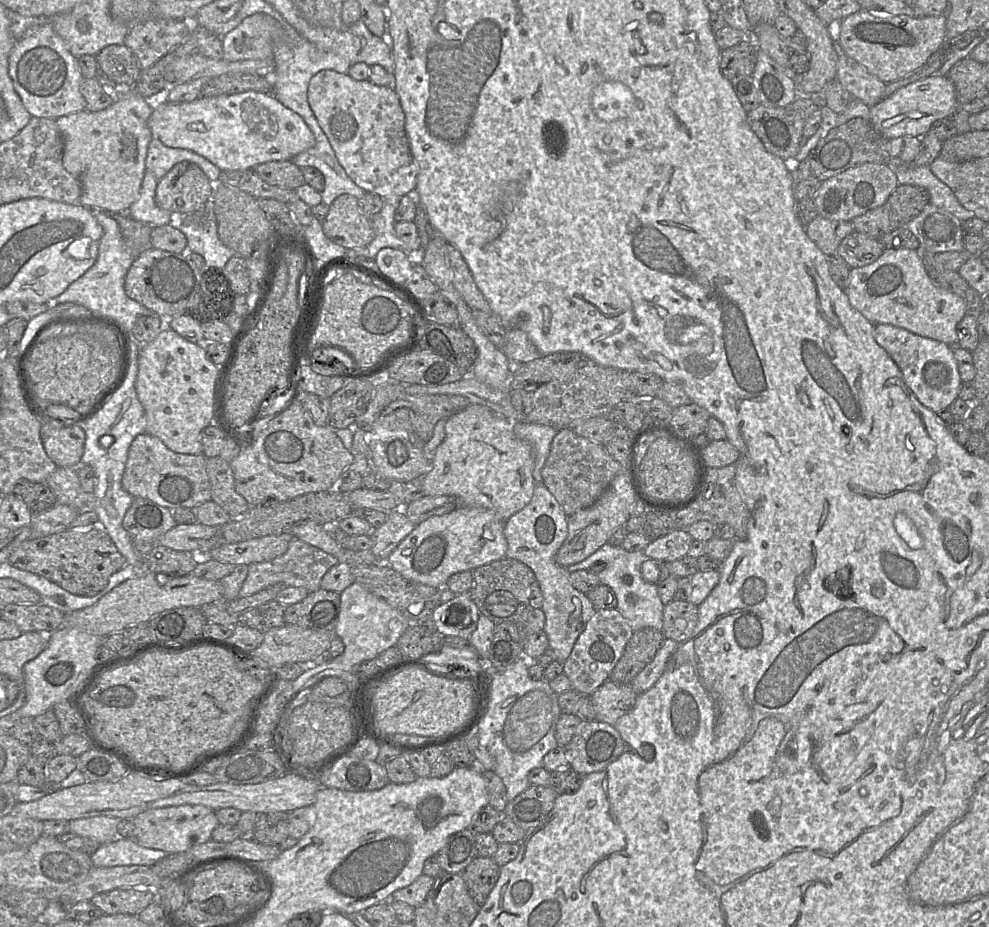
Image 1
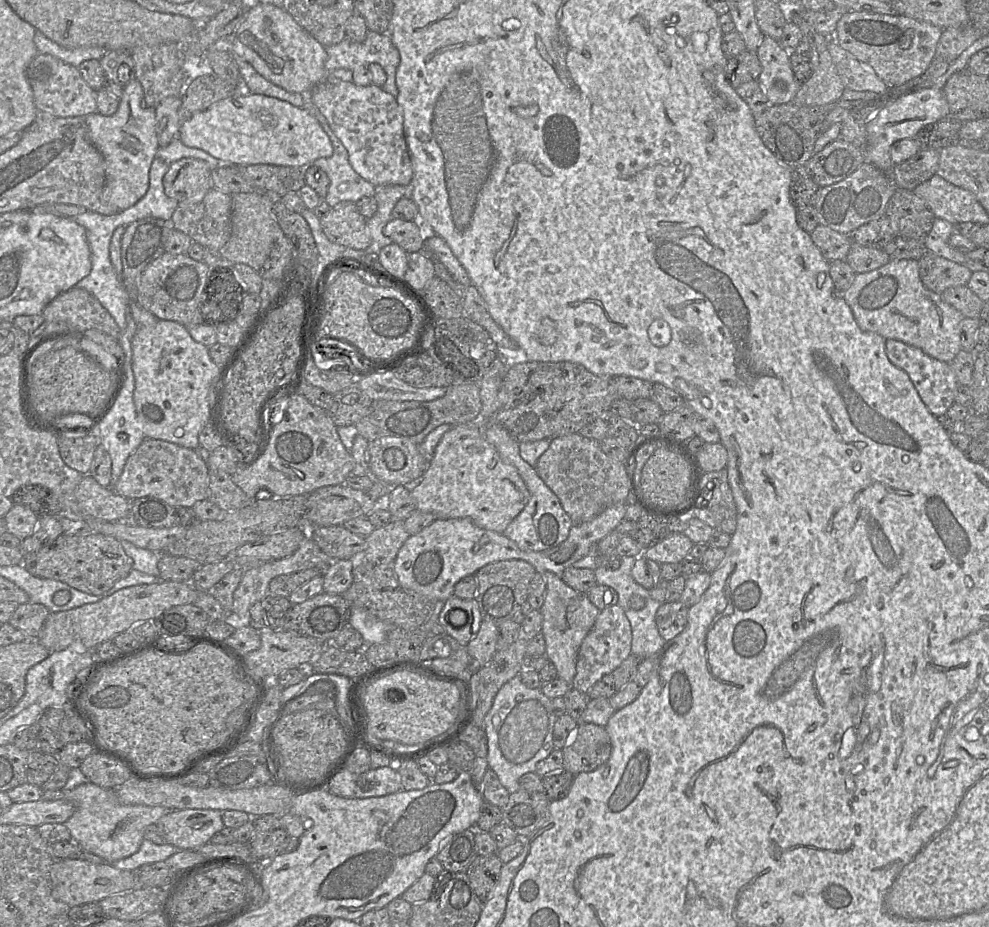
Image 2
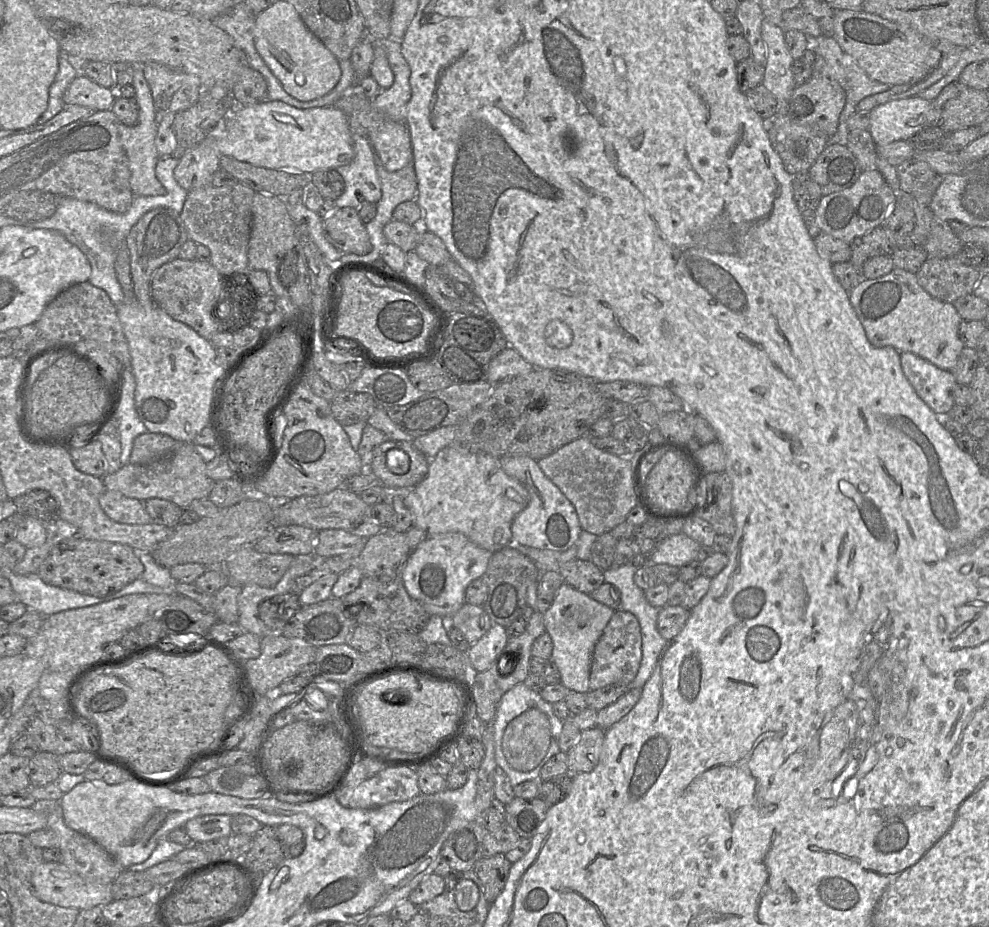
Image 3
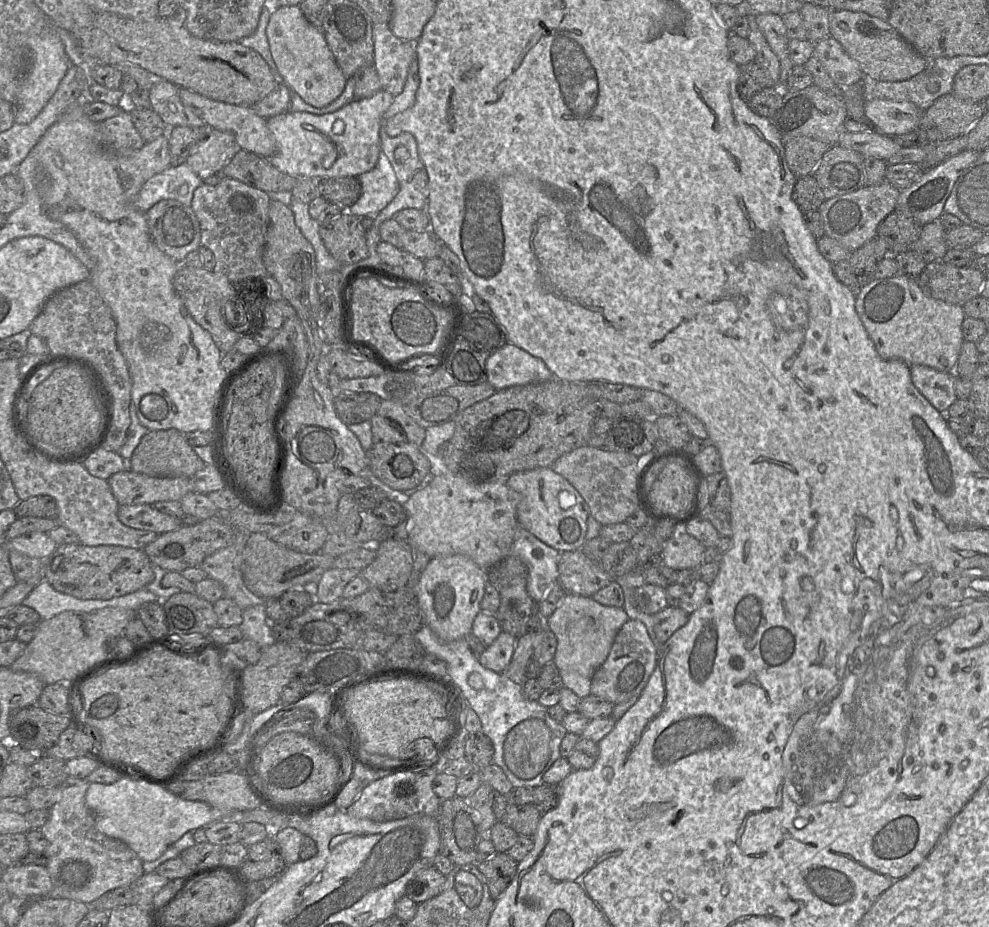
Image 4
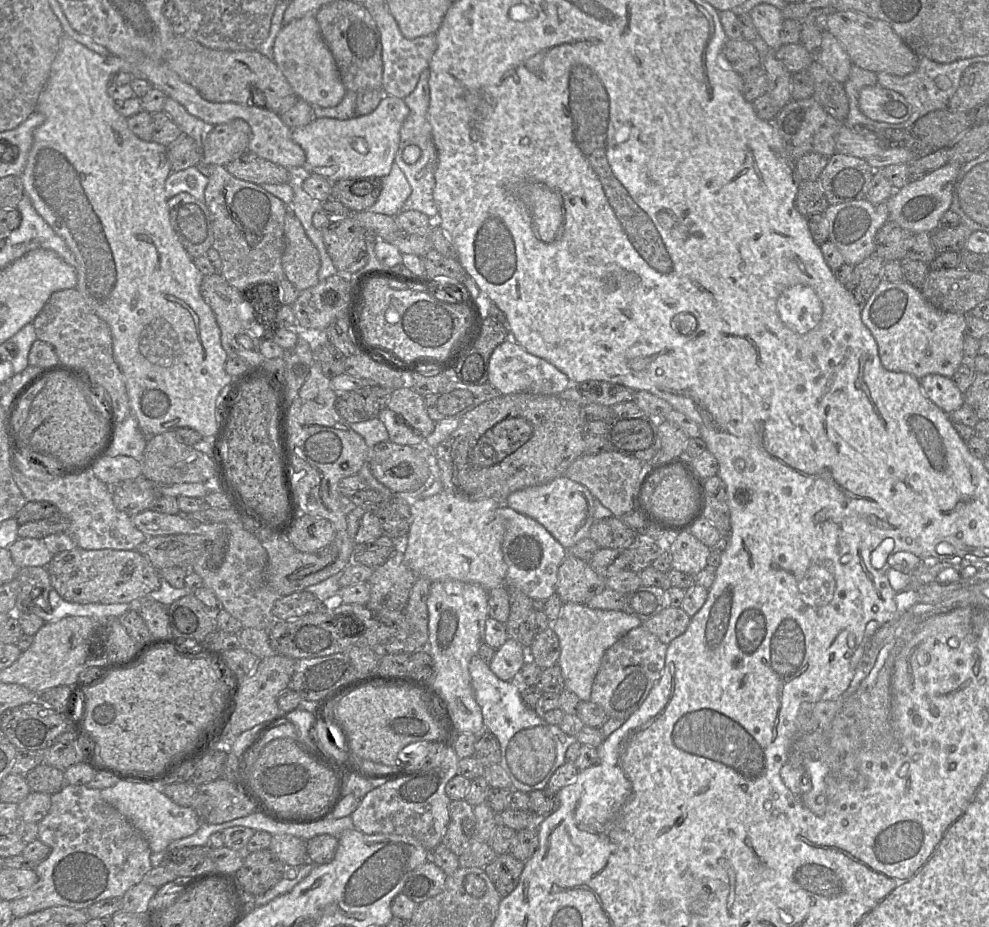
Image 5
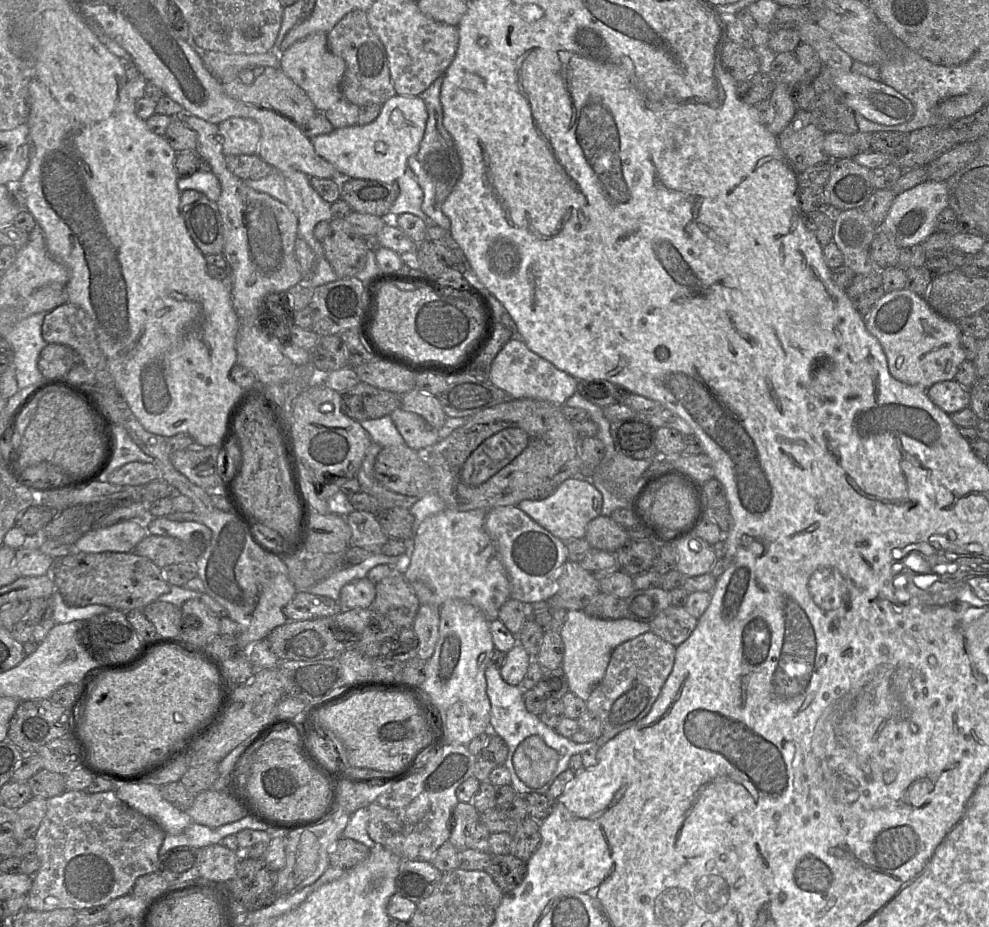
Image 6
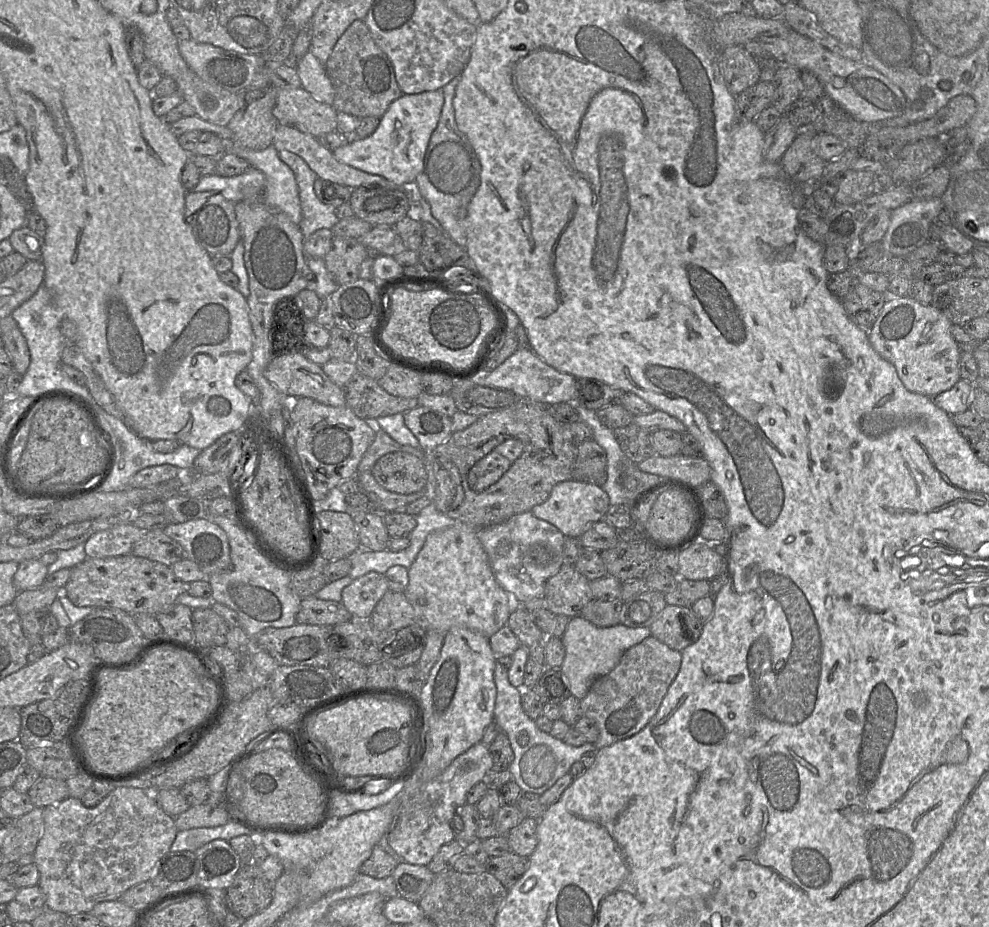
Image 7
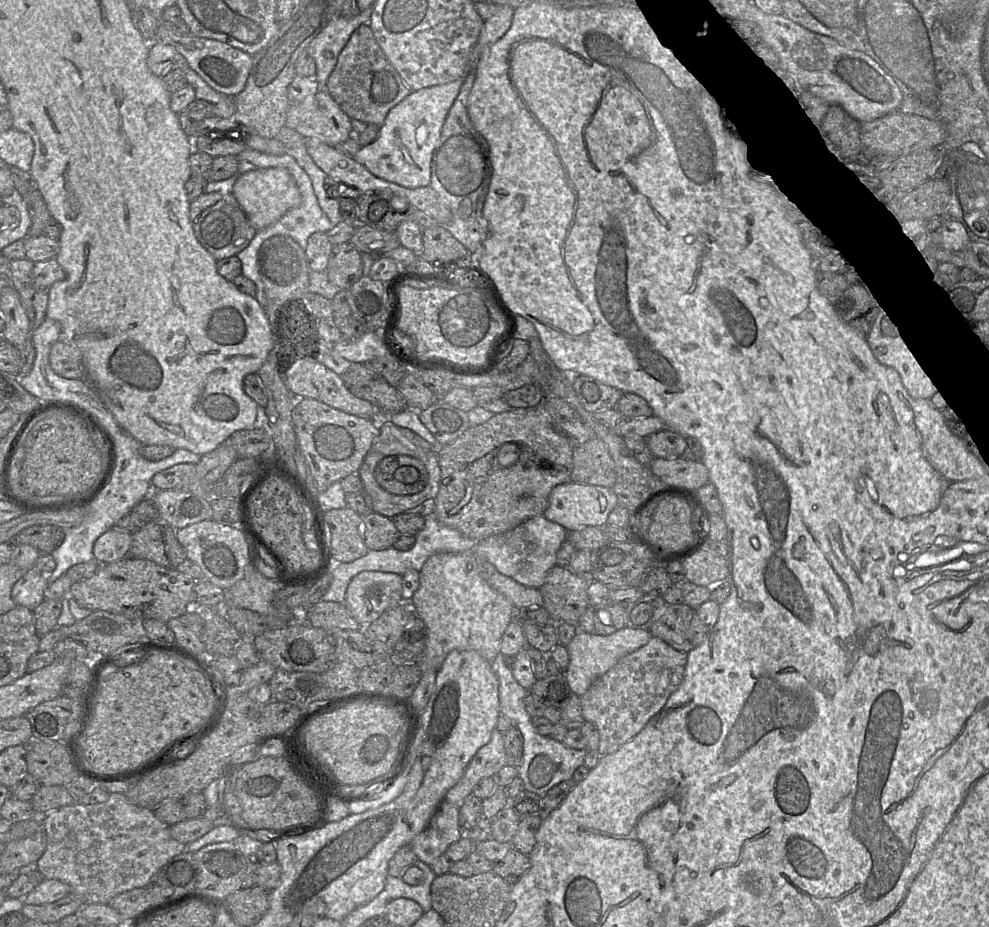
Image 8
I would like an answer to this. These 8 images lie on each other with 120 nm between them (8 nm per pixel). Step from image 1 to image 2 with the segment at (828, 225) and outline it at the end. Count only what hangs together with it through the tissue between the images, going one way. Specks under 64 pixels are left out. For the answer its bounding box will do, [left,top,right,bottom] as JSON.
[810,224,852,262]

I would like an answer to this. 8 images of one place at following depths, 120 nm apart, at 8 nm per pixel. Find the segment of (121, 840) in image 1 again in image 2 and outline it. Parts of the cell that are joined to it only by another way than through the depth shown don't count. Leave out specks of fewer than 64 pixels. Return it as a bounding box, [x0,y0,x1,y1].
[112,838,179,871]

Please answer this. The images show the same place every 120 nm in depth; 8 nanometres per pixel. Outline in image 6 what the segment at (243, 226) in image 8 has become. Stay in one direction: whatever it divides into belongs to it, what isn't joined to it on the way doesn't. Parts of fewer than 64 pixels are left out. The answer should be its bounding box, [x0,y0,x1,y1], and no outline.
[179,190,224,256]

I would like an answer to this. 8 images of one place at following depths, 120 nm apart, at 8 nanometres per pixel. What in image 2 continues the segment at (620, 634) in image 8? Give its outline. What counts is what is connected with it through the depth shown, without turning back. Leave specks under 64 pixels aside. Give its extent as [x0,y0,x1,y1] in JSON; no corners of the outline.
[538,571,600,685]

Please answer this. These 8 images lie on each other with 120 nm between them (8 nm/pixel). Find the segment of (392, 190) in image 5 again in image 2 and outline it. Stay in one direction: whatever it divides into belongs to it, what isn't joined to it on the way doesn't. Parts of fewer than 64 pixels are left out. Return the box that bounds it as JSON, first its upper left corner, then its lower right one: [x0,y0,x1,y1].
[302,92,375,207]

